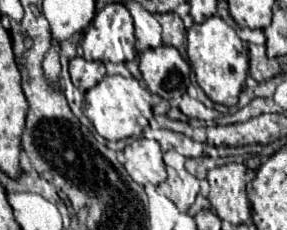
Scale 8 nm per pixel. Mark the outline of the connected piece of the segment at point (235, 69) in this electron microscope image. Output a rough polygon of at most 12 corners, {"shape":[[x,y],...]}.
{"shape":[[220,16],[188,30],[204,94],[236,106],[250,58]]}

